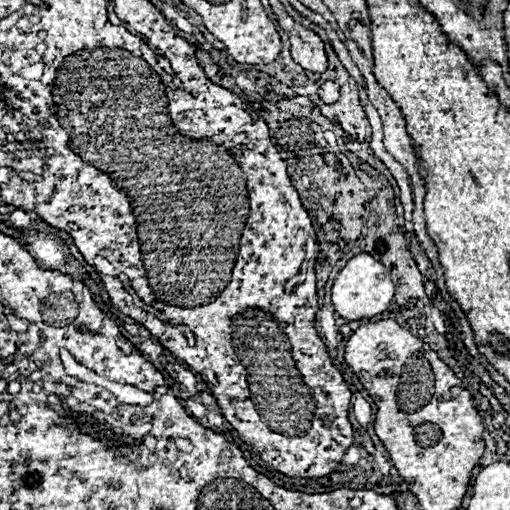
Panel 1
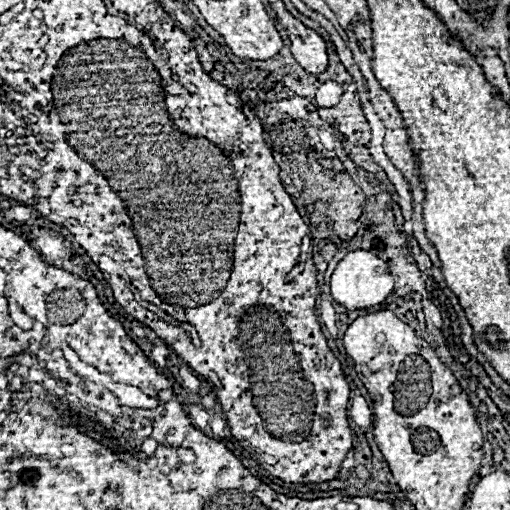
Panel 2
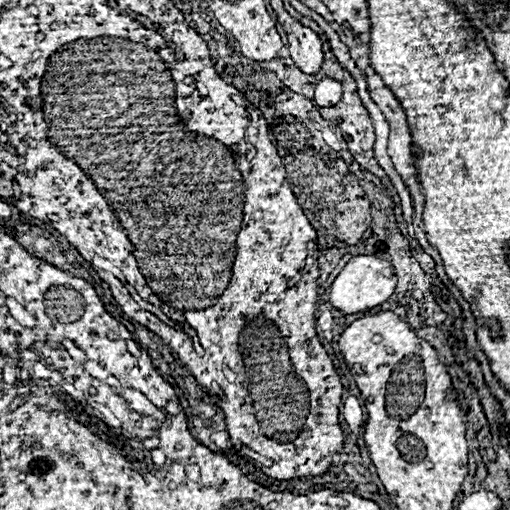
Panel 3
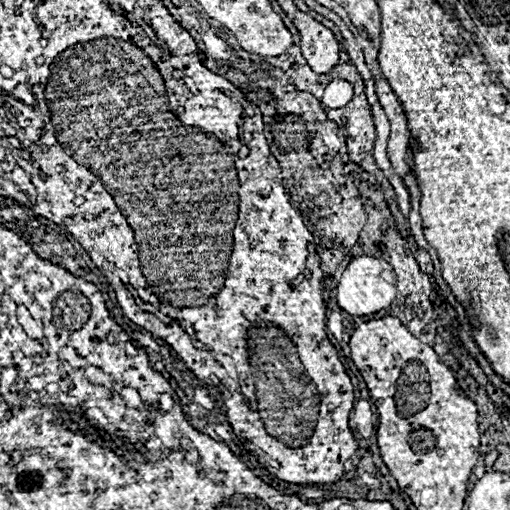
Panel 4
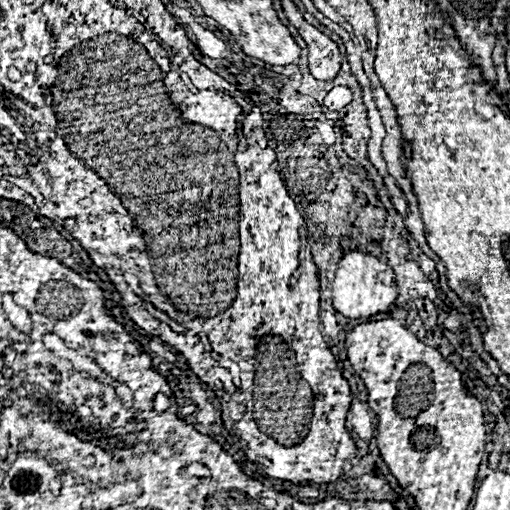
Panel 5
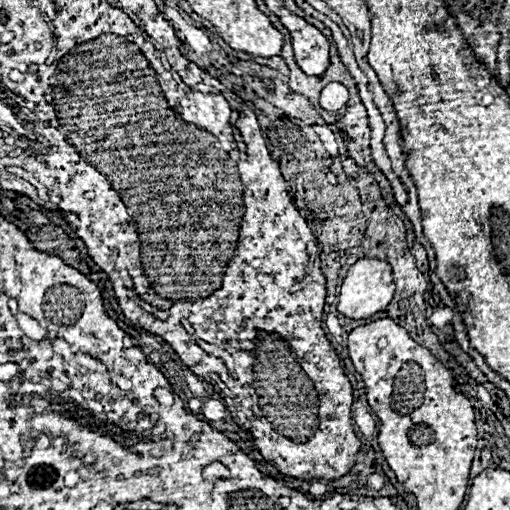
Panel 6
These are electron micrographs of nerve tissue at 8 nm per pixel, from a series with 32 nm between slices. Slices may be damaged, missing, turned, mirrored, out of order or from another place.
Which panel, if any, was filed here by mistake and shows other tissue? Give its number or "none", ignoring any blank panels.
none

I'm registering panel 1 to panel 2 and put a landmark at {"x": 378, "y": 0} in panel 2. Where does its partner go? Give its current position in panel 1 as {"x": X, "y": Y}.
{"x": 376, "y": 0}

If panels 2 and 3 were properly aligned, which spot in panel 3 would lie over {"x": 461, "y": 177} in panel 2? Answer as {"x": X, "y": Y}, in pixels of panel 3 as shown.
{"x": 460, "y": 183}

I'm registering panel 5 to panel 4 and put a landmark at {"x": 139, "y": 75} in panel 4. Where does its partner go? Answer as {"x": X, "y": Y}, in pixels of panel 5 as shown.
{"x": 139, "y": 72}

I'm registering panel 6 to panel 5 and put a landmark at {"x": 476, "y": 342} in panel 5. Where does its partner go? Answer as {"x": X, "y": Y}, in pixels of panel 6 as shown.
{"x": 461, "y": 338}

